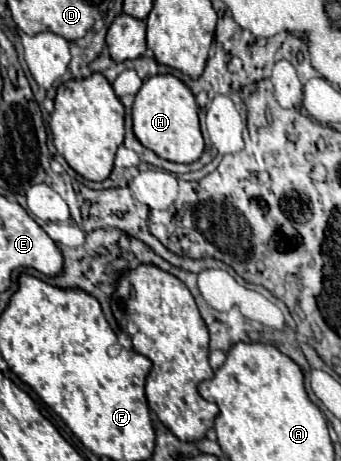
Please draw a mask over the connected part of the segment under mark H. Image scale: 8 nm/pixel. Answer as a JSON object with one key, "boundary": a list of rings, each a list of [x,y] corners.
{"boundary":[[[153,75],[143,81],[133,101],[133,131],[135,137],[159,157],[175,163],[193,163],[203,153],[203,135],[199,129],[197,103],[191,89],[175,75]]]}

